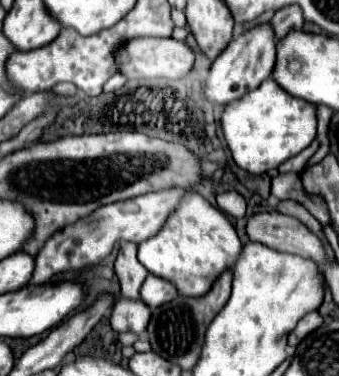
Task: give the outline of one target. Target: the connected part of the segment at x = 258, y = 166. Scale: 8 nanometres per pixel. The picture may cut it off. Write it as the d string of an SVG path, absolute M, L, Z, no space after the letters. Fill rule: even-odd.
M273 78L263 80L253 92L245 94L237 104L229 104L223 112L221 126L235 164L249 174L263 174L297 156L317 136L315 112L313 104L285 94Z

